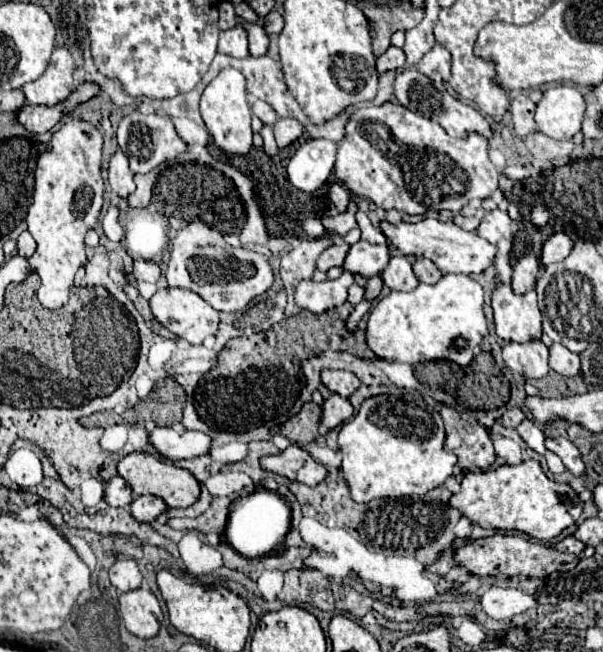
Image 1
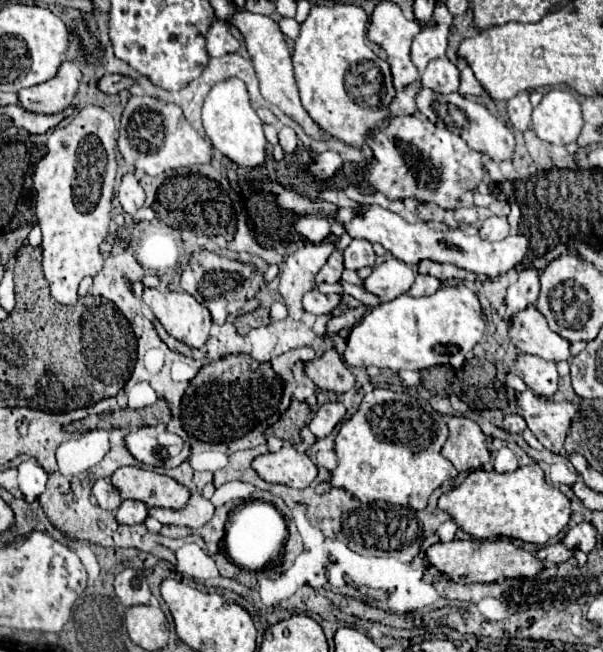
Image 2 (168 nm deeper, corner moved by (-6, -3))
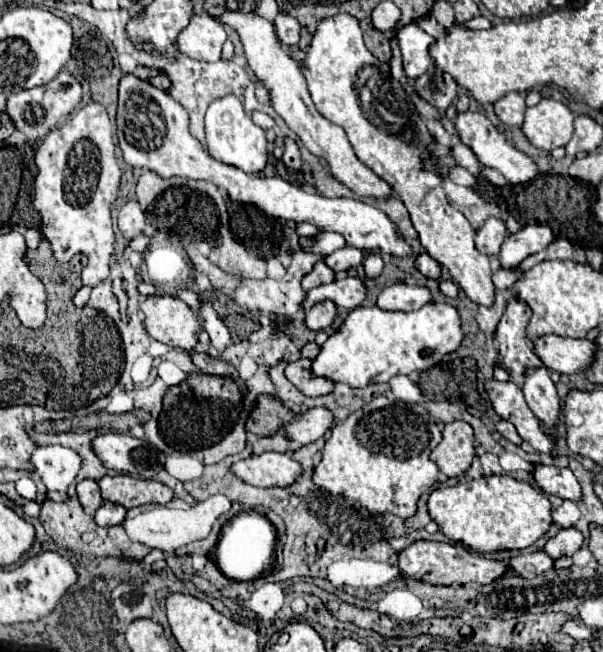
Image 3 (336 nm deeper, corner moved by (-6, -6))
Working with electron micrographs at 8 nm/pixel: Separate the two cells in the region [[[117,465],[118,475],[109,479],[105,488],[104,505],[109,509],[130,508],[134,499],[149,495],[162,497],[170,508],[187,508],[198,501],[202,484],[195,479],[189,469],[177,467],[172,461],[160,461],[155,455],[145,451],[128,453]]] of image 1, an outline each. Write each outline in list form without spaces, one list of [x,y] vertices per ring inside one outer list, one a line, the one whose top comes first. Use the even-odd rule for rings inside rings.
[[[145,451],[128,453],[117,465],[119,476],[129,484],[134,496],[143,495],[162,497],[170,508],[187,508],[198,501],[202,484],[195,479],[189,469],[177,467],[172,461],[160,461],[155,455]]]
[[[116,475],[106,483],[104,494],[104,505],[109,509],[130,508],[136,496],[130,490],[129,484],[126,484],[123,477]]]

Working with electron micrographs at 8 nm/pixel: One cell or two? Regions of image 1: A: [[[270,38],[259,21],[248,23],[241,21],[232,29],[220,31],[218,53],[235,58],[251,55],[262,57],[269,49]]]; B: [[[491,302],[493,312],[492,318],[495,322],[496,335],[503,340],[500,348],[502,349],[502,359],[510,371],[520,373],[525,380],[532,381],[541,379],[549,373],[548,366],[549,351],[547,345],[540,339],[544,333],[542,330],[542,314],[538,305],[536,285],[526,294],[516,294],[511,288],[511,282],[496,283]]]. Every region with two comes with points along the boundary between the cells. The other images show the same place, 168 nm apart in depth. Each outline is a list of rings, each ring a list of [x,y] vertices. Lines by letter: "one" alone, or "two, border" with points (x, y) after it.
A: two, border (241, 22), (241, 25), (246, 30), (250, 54)
B: two, border (539, 338), (520, 342), (515, 340), (503, 342)

